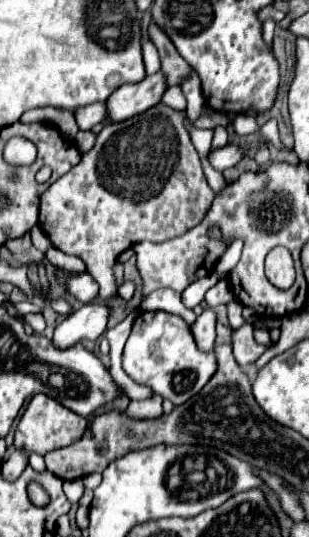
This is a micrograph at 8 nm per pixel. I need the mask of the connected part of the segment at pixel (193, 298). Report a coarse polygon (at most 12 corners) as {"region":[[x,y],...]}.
{"region":[[212,270],[206,278],[196,280],[182,292],[184,306],[200,304],[206,290],[226,274]]}

